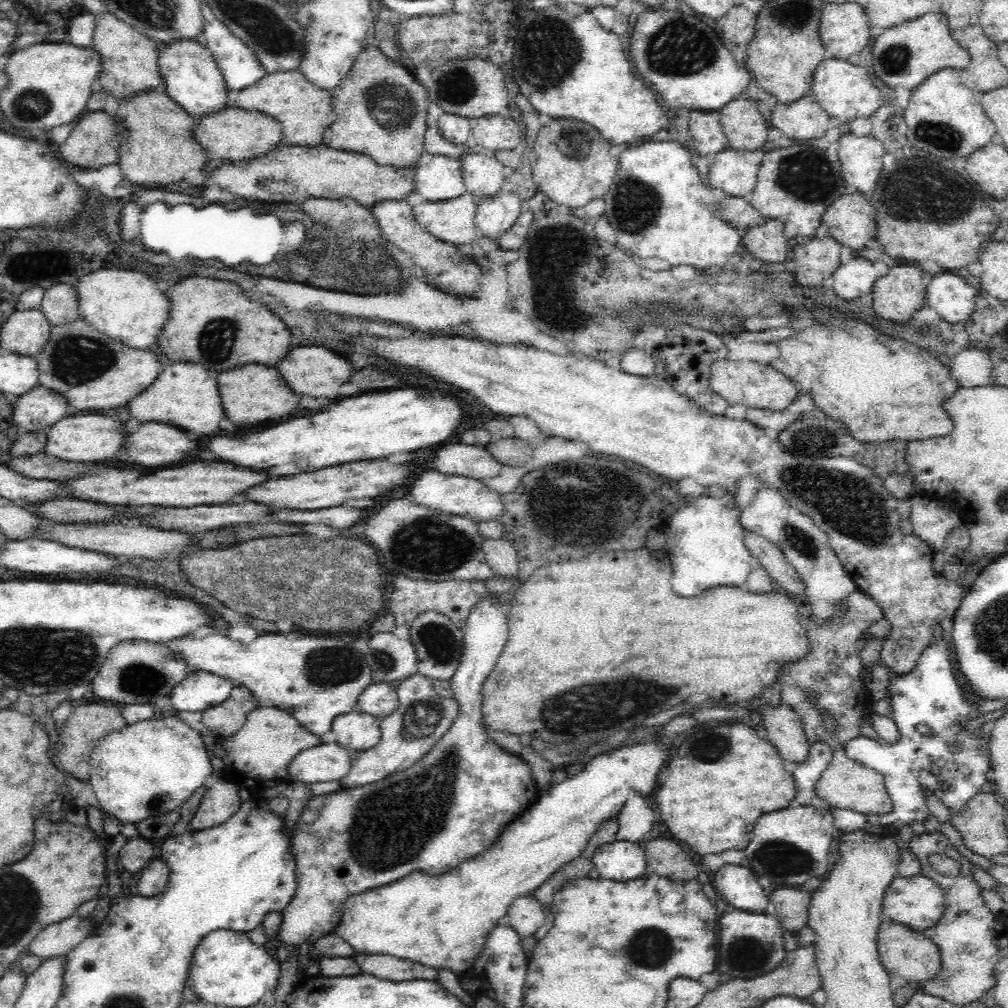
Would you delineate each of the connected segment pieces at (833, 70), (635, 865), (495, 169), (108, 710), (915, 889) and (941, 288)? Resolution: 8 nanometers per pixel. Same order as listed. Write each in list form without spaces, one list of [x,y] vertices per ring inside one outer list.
[[[829,55],[820,61],[813,73],[809,93],[834,122],[849,123],[856,118],[869,118],[880,106],[880,91],[872,82],[868,69],[860,67],[854,60],[846,61]]]
[[[614,840],[612,844],[602,844],[597,848],[592,858],[600,879],[632,881],[647,875],[647,859],[642,843]]]
[[[466,147],[459,157],[463,183],[467,192],[474,197],[492,197],[501,190],[502,181],[505,179],[502,172],[503,165],[495,157],[486,157]]]
[[[91,703],[73,707],[68,720],[59,730],[59,743],[61,746],[58,750],[58,758],[60,758],[60,762],[66,771],[65,774],[70,779],[88,782],[89,758],[96,743],[115,729],[124,728],[126,725],[126,719],[121,715],[120,708],[117,706]]]
[[[923,874],[911,878],[896,876],[884,894],[881,912],[887,921],[891,920],[908,929],[924,932],[933,928],[943,916],[947,897],[947,893],[934,880]]]
[[[941,272],[926,287],[925,303],[950,324],[968,320],[974,312],[977,289],[964,279]]]

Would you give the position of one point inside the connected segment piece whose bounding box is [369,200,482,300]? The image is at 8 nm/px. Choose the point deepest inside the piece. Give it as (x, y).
(396, 219)

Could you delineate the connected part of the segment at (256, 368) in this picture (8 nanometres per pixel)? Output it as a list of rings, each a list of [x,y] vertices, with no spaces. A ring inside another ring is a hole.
[[[248,364],[236,370],[222,372],[217,378],[220,384],[220,396],[225,417],[236,422],[242,428],[256,428],[260,424],[270,424],[276,420],[284,420],[288,416],[296,416],[300,396],[289,388],[276,367],[261,364]]]

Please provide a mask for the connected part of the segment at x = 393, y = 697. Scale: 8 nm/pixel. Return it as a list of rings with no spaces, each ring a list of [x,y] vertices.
[[[372,683],[360,694],[357,710],[368,713],[370,716],[383,718],[393,713],[398,705],[397,689],[389,683]]]

